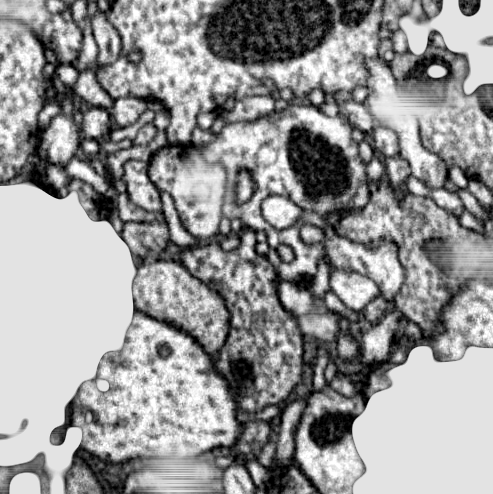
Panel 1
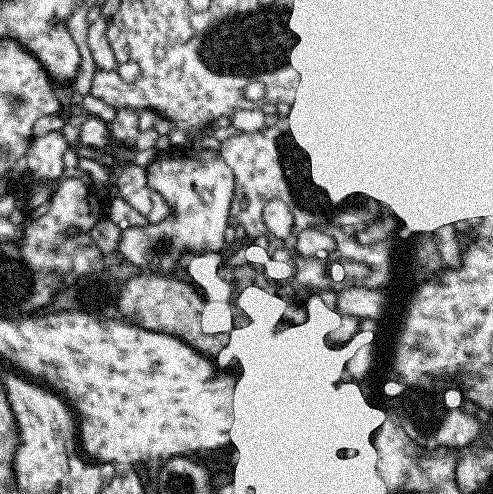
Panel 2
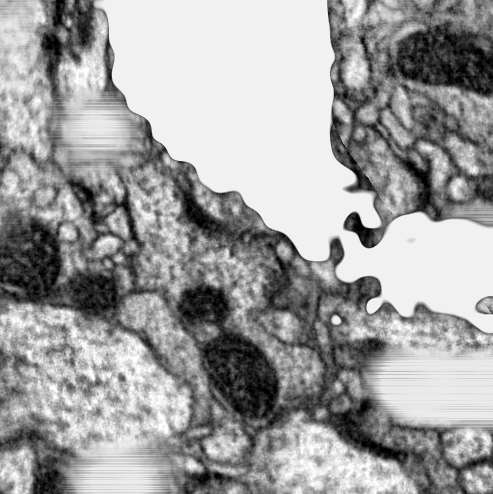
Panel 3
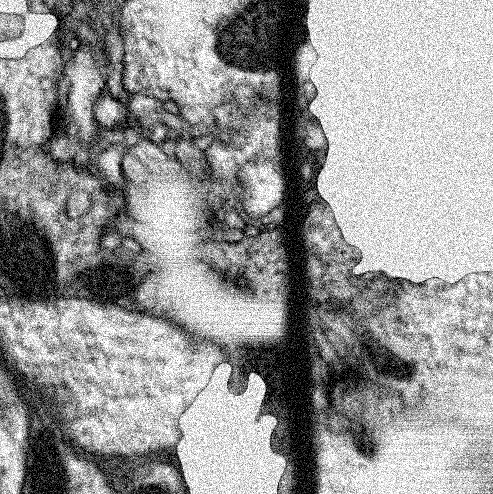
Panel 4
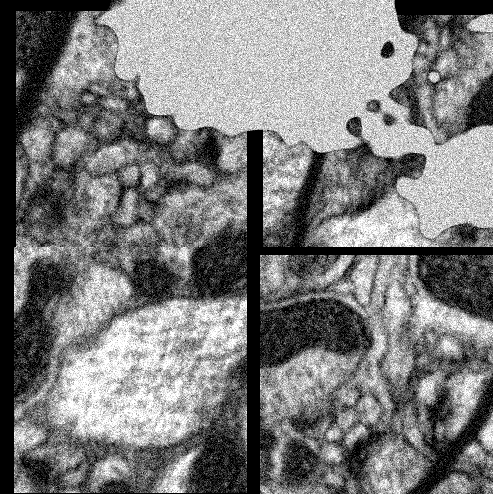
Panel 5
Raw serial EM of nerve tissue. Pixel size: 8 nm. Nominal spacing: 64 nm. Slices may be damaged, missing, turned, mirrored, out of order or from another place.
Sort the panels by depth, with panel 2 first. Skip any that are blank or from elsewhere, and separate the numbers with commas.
2, 1, 4, 5, 3

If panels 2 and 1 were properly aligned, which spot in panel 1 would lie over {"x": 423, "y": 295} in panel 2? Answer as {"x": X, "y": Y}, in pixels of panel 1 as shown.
{"x": 483, "y": 302}

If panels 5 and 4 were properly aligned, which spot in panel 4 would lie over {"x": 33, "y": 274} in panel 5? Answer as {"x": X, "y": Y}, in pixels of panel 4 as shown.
{"x": 246, "y": 276}

